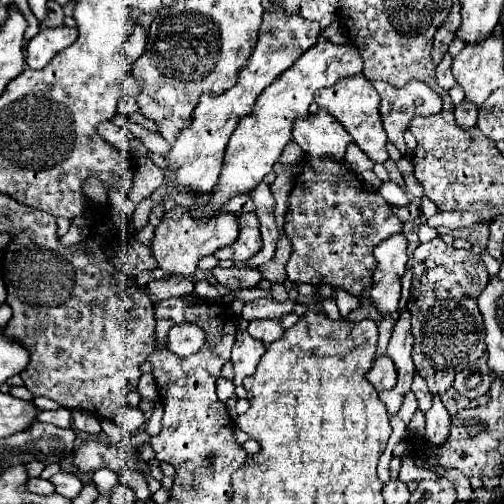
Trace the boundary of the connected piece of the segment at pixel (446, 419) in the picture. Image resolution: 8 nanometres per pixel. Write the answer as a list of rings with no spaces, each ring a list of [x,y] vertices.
[[[432,397],[432,407],[426,411],[426,439],[432,445],[442,445],[450,435],[450,413],[442,405],[440,397]]]

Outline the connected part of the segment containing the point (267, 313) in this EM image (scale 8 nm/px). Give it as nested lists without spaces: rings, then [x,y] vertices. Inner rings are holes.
[[[256,299],[256,301],[248,301],[240,313],[240,317],[244,317],[246,321],[252,319],[270,319],[270,317],[282,317],[284,313],[292,311],[296,305],[296,301],[288,299],[284,303],[278,303],[274,299]]]

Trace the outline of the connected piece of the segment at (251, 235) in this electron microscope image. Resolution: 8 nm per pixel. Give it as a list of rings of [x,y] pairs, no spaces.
[[[242,213],[238,215],[238,223],[240,223],[240,235],[238,239],[228,245],[228,247],[222,247],[218,249],[214,255],[218,259],[232,259],[232,261],[246,261],[250,259],[252,255],[258,253],[260,249],[260,223],[256,219],[254,213]]]

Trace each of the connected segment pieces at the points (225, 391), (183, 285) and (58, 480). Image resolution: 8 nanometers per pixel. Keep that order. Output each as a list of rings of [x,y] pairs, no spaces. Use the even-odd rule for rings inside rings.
[[[220,377],[220,379],[216,381],[216,393],[218,393],[218,397],[220,397],[222,401],[234,397],[234,389],[236,389],[236,385],[234,385],[230,379]]]
[[[168,277],[168,279],[154,279],[148,283],[148,291],[154,299],[170,299],[184,293],[194,291],[194,282],[186,277]]]
[[[56,473],[50,477],[50,481],[56,485],[56,493],[70,501],[74,501],[82,491],[82,481],[72,473]]]

